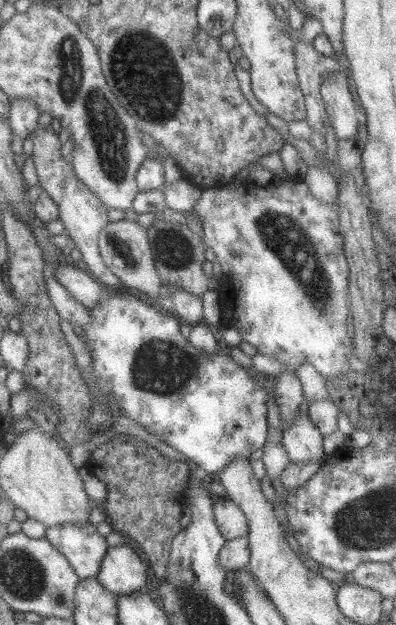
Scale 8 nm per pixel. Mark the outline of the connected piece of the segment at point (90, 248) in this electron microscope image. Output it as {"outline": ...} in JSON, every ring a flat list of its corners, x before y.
{"outline":[[50,125,44,128,38,128,30,136,34,142,32,155,34,157,34,166,39,174,39,184,43,191,46,191,57,203,60,209,60,219,64,224,66,232,71,237,72,242,81,252,82,261,86,263,92,275,104,286,111,290,130,290,124,282,106,266,101,250,100,236,102,231,110,223,109,209,103,199,88,188,88,185,78,178,75,166,71,158,63,154,63,144,58,135,54,134]]}

